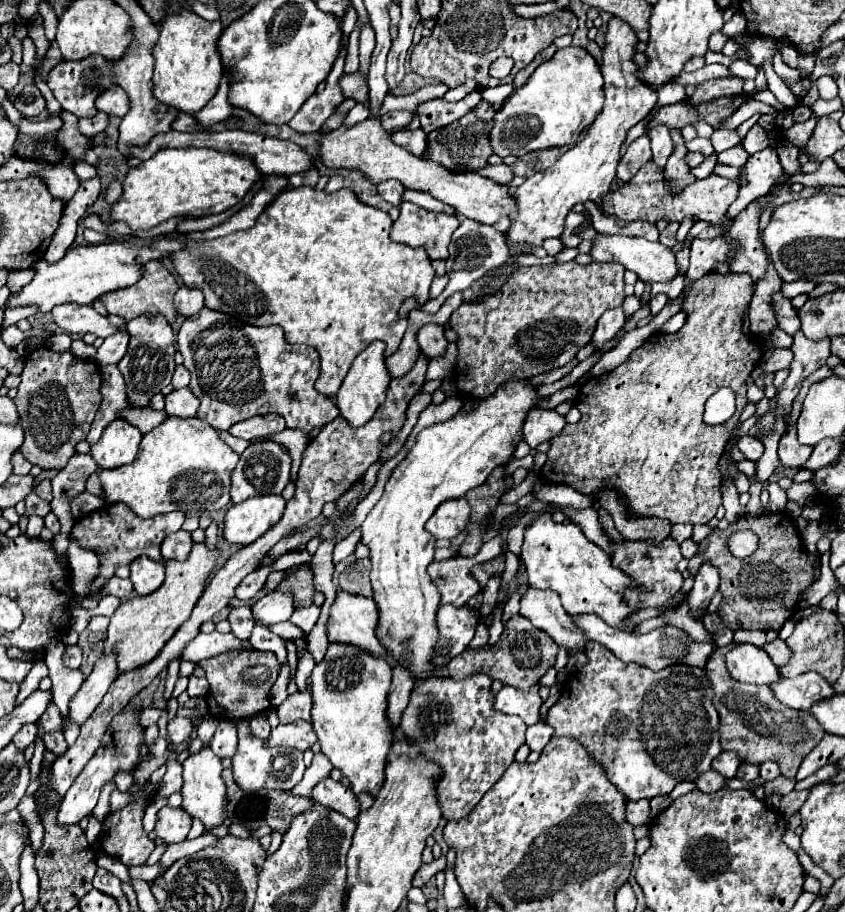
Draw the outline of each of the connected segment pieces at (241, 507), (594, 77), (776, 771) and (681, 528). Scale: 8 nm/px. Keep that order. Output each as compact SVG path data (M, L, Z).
M276 494L250 498L242 504L232 504L224 516L224 540L230 544L248 546L266 530L270 530L270 526L274 526L278 518L282 518L284 506L284 498Z
M574 46L558 50L556 56L548 62L542 62L534 70L530 80L522 88L516 88L510 94L510 98L502 104L502 108L496 112L494 126L490 130L490 146L492 146L494 154L498 154L502 158L504 156L520 158L532 150L542 150L542 148L550 148L550 146L566 146L566 144L576 142L580 132L584 128L588 128L602 110L602 104L604 104L602 84L604 82L602 82L600 68L586 50L574 48Z
M766 762L766 764L760 764L760 778L770 782L774 778L778 778L782 772L780 772L780 766L776 762Z
M680 523L672 526L670 536L681 544L684 540L692 537L693 525L688 523Z

